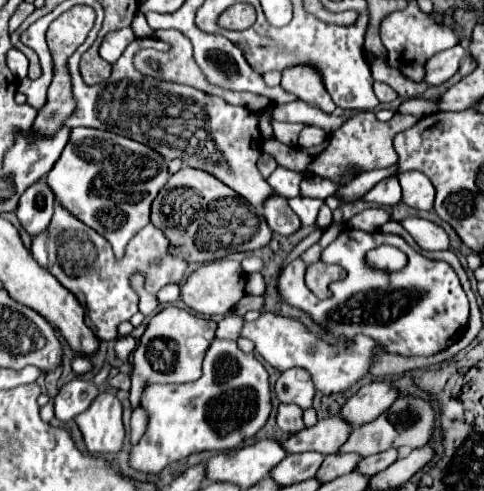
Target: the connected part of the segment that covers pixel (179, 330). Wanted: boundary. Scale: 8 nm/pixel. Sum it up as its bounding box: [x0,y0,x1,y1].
[130,307,216,409]

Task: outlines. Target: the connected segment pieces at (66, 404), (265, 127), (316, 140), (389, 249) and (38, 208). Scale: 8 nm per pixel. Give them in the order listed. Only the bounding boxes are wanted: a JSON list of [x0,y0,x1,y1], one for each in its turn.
[[54,379,100,423],[258,109,274,139],[298,127,326,147],[368,245,406,271],[16,181,56,237]]

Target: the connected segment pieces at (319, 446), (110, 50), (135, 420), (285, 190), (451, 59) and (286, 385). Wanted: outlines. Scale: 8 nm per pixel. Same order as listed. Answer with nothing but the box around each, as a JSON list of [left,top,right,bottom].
[[280,417,352,455],[100,27,136,63],[130,407,148,445],[268,167,302,199],[424,45,466,85],[276,369,314,409]]

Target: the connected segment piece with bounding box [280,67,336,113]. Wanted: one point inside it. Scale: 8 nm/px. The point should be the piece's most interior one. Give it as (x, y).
(302, 82)

